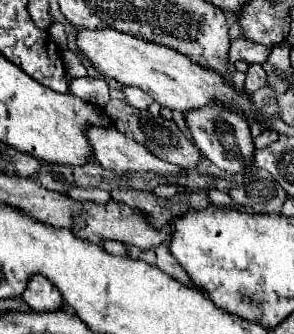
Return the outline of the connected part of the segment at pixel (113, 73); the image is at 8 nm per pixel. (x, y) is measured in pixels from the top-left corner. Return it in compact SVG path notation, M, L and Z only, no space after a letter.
M80 29L76 35L76 47L80 55L88 59L104 79L114 79L126 87L138 87L146 91L156 103L166 105L172 111L186 113L190 109L208 105L210 101L222 101L224 105L246 115L254 113L250 97L246 93L236 93L232 83L224 81L218 73L194 65L192 61L188 61L188 57L168 47L112 29Z

